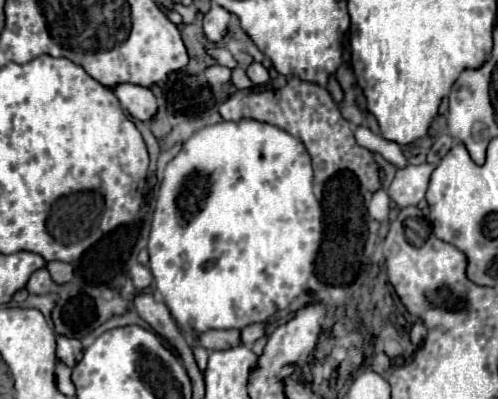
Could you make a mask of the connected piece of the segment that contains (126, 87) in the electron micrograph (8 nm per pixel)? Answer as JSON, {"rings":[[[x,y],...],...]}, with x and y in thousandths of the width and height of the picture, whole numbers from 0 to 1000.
{"rings":[[[239,211],[231,221],[231,236],[243,256],[243,266],[271,296],[283,306],[303,306],[307,291],[315,286],[319,266],[315,251],[307,241],[307,231],[299,221],[287,216],[271,216],[271,211]]]}

